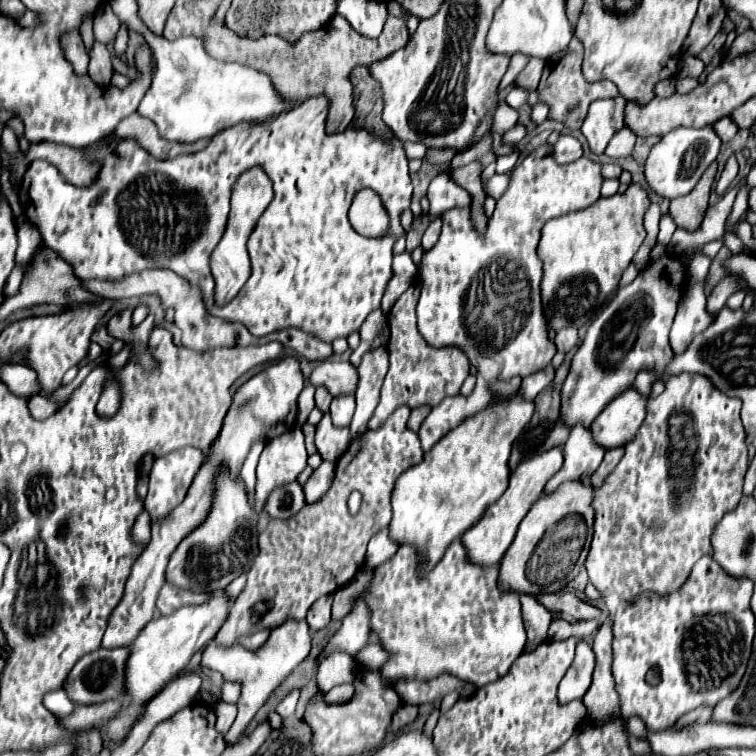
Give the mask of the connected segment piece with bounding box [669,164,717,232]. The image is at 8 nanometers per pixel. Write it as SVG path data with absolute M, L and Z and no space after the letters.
M711 164L691 194L671 202L669 212L679 228L685 228L689 232L699 228L699 224L705 216L705 210L707 210L707 202L709 202L715 174L717 174L717 164Z

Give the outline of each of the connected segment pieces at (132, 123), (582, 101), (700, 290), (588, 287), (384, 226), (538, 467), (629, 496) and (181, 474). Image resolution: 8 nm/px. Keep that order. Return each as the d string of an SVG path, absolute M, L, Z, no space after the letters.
M133 112L131 116L127 116L127 120L121 120L121 124L115 128L115 136L119 138L129 138L135 140L143 150L147 150L153 158L157 160L169 160L181 154L191 154L191 152L199 152L207 146L209 140L199 140L195 144L171 144L169 140L163 140L155 128L155 124L151 124L151 120L143 120L137 112Z
M573 36L567 48L560 53L559 61L548 61L541 79L537 92L539 92L539 102L545 102L549 106L549 120L557 120L563 122L565 126L569 126L571 130L579 130L585 116L587 116L587 108L593 100L605 100L605 98L617 98L619 90L609 80L601 82L587 82L583 80L581 74L581 56L583 56L583 44Z
M705 280L691 282L679 302L679 310L677 310L671 336L669 336L671 350L675 354L683 352L683 348L687 348L687 344L699 332L703 332L703 328L707 328L707 324L711 324L713 316L705 310L705 302L707 302L705 300Z
M631 184L625 194L615 194L611 198L601 198L595 202L595 206L585 208L583 212L573 212L567 216L561 216L559 220L551 220L543 226L543 236L539 242L539 258L543 262L543 282L541 282L541 298L543 298L543 310L549 322L549 328L561 330L567 326L583 326L589 320L593 320L607 300L613 296L613 292L619 286L623 270L631 264L633 256L637 254L639 246L645 240L645 228L643 228L643 214L649 206L647 192Z
M363 188L355 194L349 208L349 222L361 236L383 238L389 232L389 214L381 204L377 192Z
M555 446L539 456L533 456L531 460L523 460L523 464L519 464L511 472L505 494L495 504L489 504L487 512L483 512L483 520L479 520L475 526L471 526L463 534L463 544L467 544L467 552L471 552L471 556L475 556L475 560L479 560L479 564L501 562L503 554L507 552L507 548L511 546L511 542L515 538L519 522L525 518L529 508L539 500L545 484L549 482L549 478L553 474L559 472L561 466L563 466L563 446Z
M671 376L671 380L665 382L665 392L657 398L649 400L647 416L643 422L643 428L639 428L637 436L625 444L625 454L621 462L615 466L615 470L605 478L603 486L595 490L595 532L589 556L585 560L585 568L589 572L591 584L601 592L601 596L617 594L621 600L633 600L635 596L641 596L645 590L651 590L659 596L669 596L677 588L683 586L683 582L689 578L693 564L711 552L711 534L725 512L733 510L741 500L743 490L743 476L747 472L747 444L745 444L745 432L741 426L741 404L735 398L723 396L717 388L711 388L711 382L703 376Z
M189 446L153 462L149 492L145 498L145 510L151 514L151 520L169 514L179 502L183 502L201 464L203 452Z

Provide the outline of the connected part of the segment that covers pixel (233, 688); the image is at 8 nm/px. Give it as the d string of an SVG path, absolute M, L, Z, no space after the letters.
M223 684L223 688L221 688L221 700L235 704L239 700L239 684Z

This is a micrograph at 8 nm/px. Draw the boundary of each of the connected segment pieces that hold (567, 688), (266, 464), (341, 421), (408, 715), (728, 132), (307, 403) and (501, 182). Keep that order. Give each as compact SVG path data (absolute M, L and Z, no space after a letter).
M579 640L575 650L575 660L559 684L561 704L567 704L571 700L581 700L585 696L585 692L591 686L593 668L595 668L595 654L585 640Z
M293 428L265 444L257 466L255 512L263 514L263 504L273 488L295 482L307 466L307 450L301 428Z
M343 394L343 396L333 398L329 412L331 412L331 420L335 426L349 426L351 416L355 412L355 398L351 394Z
M403 704L395 714L393 714L393 722L391 722L391 730L399 732L405 726L409 726L413 720L417 718L417 706L413 704Z
M723 118L723 120L715 122L715 124L713 124L713 130L715 130L715 134L719 136L719 140L721 140L723 144L725 144L725 142L729 142L729 140L737 134L735 124L731 124L731 120L727 120L727 118Z
M305 386L305 390L299 396L299 402L297 402L297 426L305 424L309 412L313 408L313 392L315 392L313 386Z
M495 174L495 176L487 178L487 180L483 182L485 196L491 196L491 198L498 200L501 194L503 194L503 188L507 188L507 184L509 184L509 176L511 176L511 174Z

